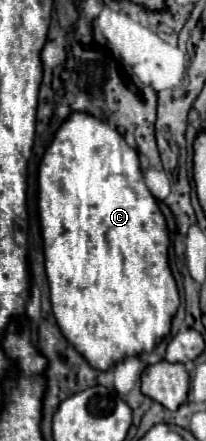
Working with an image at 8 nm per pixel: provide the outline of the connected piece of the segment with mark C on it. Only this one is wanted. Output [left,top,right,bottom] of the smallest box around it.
[38,112,180,370]

